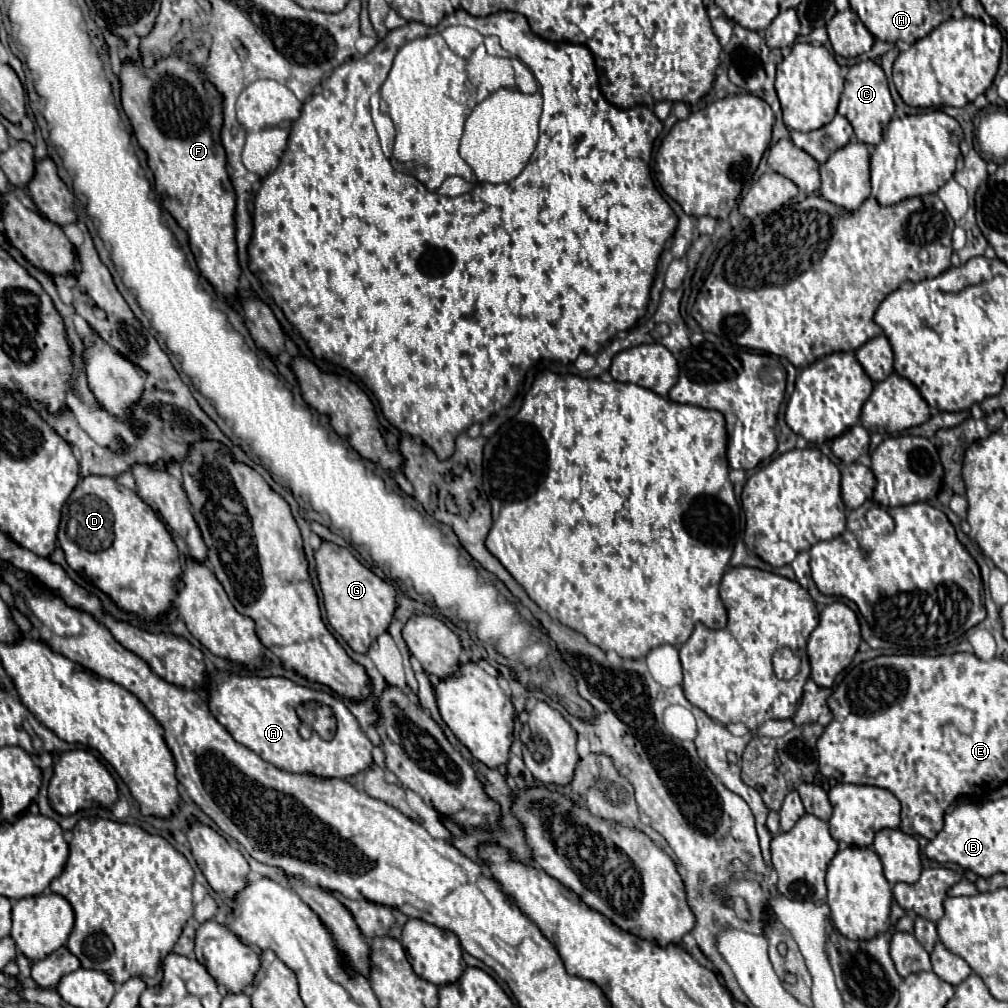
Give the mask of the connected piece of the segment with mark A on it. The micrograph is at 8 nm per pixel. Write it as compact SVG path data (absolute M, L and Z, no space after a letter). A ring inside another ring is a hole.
M215 671L209 675L205 685L207 705L213 717L233 735L233 739L251 751L255 751L261 759L273 763L281 771L289 773L313 773L317 777L349 777L359 771L365 771L373 765L371 757L371 741L359 727L357 719L351 715L347 705L325 691L315 691L303 685L297 685L285 677L259 677L259 675L235 675L225 671ZM305 701L321 701L331 707L337 719L337 733L331 741L313 735L311 739L301 739L297 733L299 717L295 709Z

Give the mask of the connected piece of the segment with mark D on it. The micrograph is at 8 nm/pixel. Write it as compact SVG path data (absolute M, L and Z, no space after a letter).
M89 475L77 483L61 509L57 541L67 557L69 567L93 581L93 585L105 591L121 609L139 615L143 609L143 615L147 619L155 619L173 603L173 593L177 591L173 577L181 573L181 553L159 515L145 501L141 501L135 491L119 485L115 477Z

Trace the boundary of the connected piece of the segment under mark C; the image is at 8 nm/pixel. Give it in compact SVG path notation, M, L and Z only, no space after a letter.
M861 61L849 67L849 73L845 77L845 91L839 101L839 115L843 115L851 123L855 137L861 143L877 145L883 139L883 129L891 121L893 113L895 113L895 103L891 99L883 69L875 61Z

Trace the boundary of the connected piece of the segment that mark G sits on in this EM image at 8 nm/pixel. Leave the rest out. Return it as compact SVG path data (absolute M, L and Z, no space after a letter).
M321 541L321 547L315 551L315 569L329 625L349 643L353 651L367 653L373 639L385 633L393 619L397 595L393 585L385 583L381 577L361 565L351 551L343 551L343 547L329 541Z

